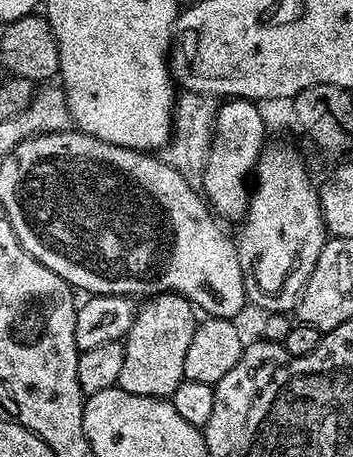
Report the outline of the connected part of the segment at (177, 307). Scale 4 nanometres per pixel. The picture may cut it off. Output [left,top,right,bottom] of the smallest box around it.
[118,293,198,399]

